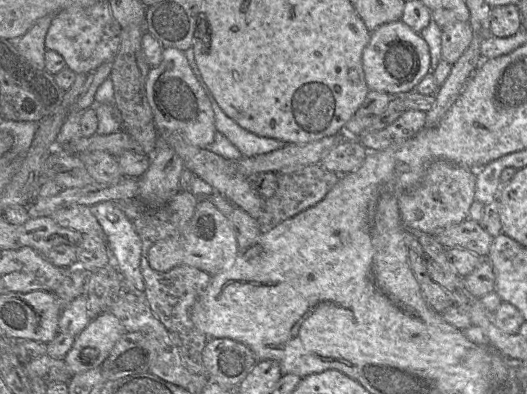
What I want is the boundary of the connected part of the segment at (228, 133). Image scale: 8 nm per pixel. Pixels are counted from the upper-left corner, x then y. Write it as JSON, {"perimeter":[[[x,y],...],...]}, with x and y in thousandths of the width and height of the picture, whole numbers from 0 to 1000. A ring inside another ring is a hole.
{"perimeter":[[[364,119],[349,129],[364,180],[400,259],[408,292],[410,330],[423,340],[459,388],[461,398],[480,398],[537,376],[543,363],[520,350],[490,345],[452,317],[433,297],[414,266],[398,226],[385,203],[368,145]]]}

